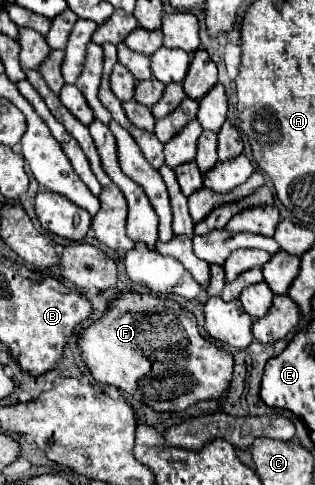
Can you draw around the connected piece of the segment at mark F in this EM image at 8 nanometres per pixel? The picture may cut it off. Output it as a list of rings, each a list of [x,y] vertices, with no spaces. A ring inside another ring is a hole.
[[[120,294],[116,298],[116,306],[112,306],[102,320],[80,334],[78,346],[92,376],[100,384],[116,386],[146,406],[150,404],[156,412],[180,412],[200,400],[218,400],[228,392],[232,382],[232,354],[202,338],[196,328],[196,316],[182,310],[178,302],[154,298],[150,294]]]

